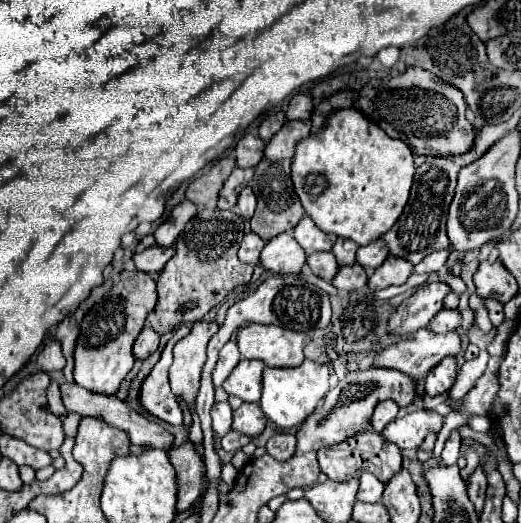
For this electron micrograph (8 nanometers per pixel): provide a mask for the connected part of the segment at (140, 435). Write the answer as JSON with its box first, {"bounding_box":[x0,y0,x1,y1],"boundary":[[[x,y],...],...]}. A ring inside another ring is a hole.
{"bounding_box":[60,383,174,451],"boundary":[[[62,383],[60,385],[60,395],[62,395],[62,403],[66,407],[66,411],[74,411],[78,415],[90,415],[90,417],[102,417],[106,423],[122,429],[128,433],[130,441],[136,445],[148,445],[154,449],[162,449],[162,451],[170,451],[174,447],[174,435],[170,431],[166,431],[164,427],[160,427],[156,421],[150,421],[146,417],[142,417],[140,413],[136,413],[134,409],[130,409],[124,401],[116,399],[116,397],[108,397],[108,395],[98,395],[98,393],[90,393],[88,389],[76,385],[76,383]]]}

